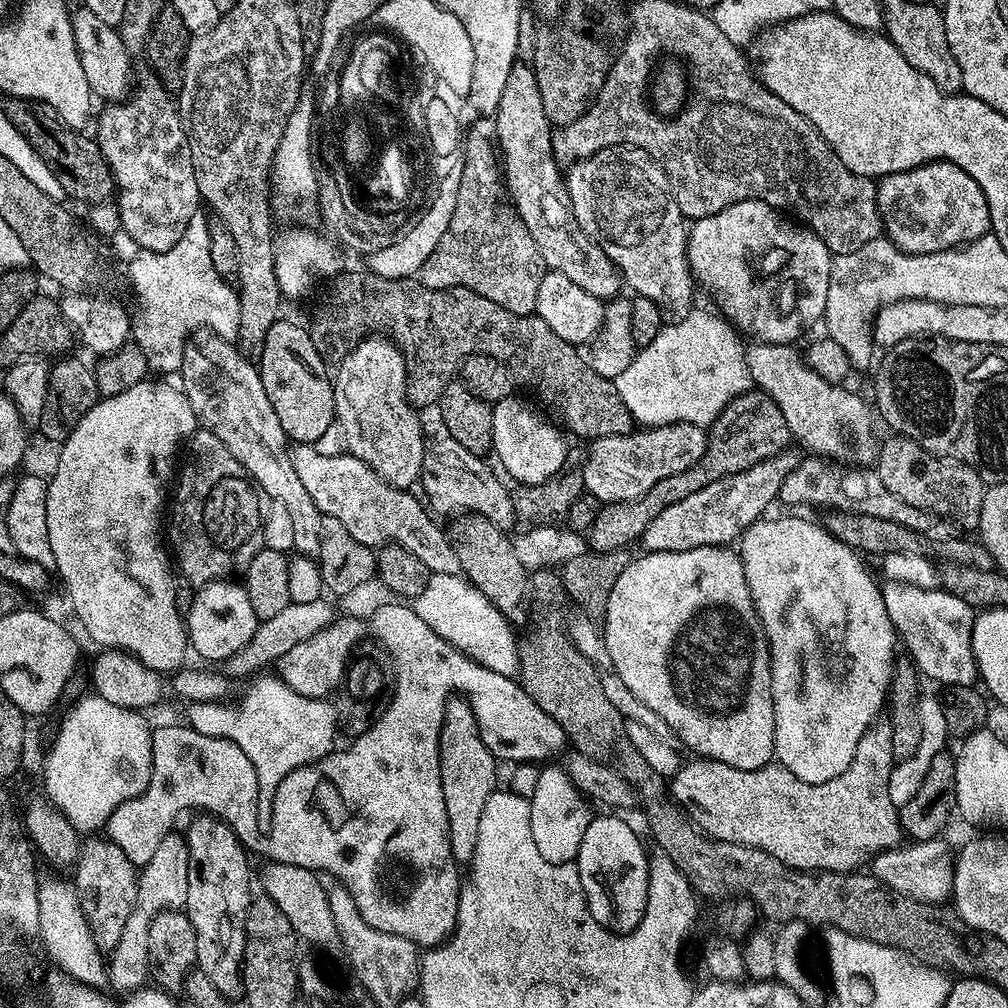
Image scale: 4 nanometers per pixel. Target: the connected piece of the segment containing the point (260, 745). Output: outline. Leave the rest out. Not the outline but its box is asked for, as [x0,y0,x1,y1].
[250,674,338,822]

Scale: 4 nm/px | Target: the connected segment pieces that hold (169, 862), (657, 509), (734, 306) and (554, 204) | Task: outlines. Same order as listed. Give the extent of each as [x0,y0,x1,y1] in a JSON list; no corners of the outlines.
[[107,830,188,994],[586,390,792,552],[687,200,833,344],[494,62,622,301]]

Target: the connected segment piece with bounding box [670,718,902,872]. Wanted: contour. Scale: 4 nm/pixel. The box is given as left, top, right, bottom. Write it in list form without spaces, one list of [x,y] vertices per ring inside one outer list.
[[[880,718],[875,724],[869,726],[866,734],[862,734],[862,738],[858,742],[858,750],[854,750],[854,758],[850,762],[850,766],[846,766],[846,770],[842,770],[842,774],[838,774],[838,778],[830,778],[830,782],[818,782],[817,784],[802,782],[802,778],[794,778],[794,774],[790,774],[790,770],[786,770],[779,762],[767,764],[758,770],[738,770],[734,766],[726,766],[717,760],[692,758],[689,764],[688,761],[681,763],[678,771],[670,777],[670,796],[687,813],[689,820],[696,825],[697,829],[702,830],[704,835],[712,837],[713,840],[734,842],[757,848],[774,858],[778,858],[778,862],[791,868],[797,868],[799,872],[854,872],[861,867],[859,864],[867,865],[870,858],[875,856],[877,852],[884,852],[888,848],[898,848],[902,844],[900,814],[897,806],[891,801],[888,789],[894,767],[891,754],[892,726],[887,719]]]

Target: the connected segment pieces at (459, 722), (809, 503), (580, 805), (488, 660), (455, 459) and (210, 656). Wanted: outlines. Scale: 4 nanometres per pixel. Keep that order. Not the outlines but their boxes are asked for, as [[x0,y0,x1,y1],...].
[[440,698,498,865],[779,457,954,540],[528,765,593,865],[410,574,520,677],[419,438,516,530],[186,578,258,662]]

